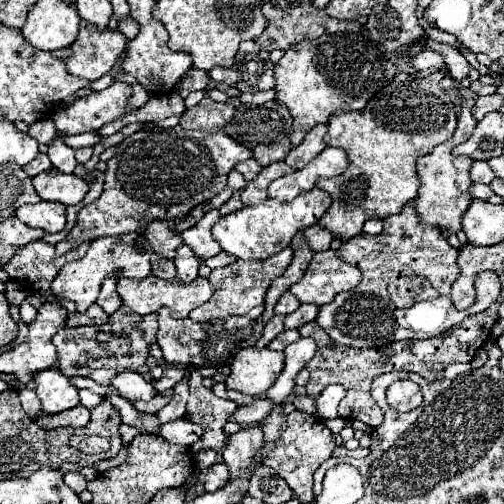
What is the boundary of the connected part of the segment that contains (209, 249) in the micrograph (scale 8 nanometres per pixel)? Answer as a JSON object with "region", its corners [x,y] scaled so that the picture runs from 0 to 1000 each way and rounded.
{"region":[[[431,415],[411,419],[407,431],[403,431],[387,450],[379,450],[379,454],[371,454],[371,458],[359,462],[363,478],[367,478],[367,482],[387,498],[387,506],[399,510],[399,514],[415,514],[415,510],[423,510],[423,506],[431,506],[431,502],[438,498],[435,482],[431,482],[431,478],[423,474],[423,466],[419,466],[419,450],[423,450],[423,442],[435,438],[435,431],[438,431],[438,427],[435,427]]]}

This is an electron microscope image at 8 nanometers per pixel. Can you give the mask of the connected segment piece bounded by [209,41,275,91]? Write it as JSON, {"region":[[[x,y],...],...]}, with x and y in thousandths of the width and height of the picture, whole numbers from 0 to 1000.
{"region":[[[506,81],[478,85],[482,117],[466,109],[466,125],[454,137],[419,137],[415,149],[423,161],[442,161],[450,169],[466,169],[482,157],[482,181],[522,181],[546,169],[542,125],[534,121],[534,105],[522,101]]]}

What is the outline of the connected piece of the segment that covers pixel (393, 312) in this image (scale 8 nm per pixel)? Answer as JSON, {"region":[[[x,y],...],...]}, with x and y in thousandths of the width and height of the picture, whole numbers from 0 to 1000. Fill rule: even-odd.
{"region":[[[823,395],[808,399],[796,423],[772,427],[764,435],[764,450],[756,466],[740,470],[740,466],[716,462],[685,478],[669,494],[669,506],[692,526],[704,526],[708,534],[716,534],[720,554],[704,573],[688,581],[673,581],[657,601],[641,605],[629,625],[629,641],[645,653],[645,661],[665,681],[692,685],[704,692],[752,688],[760,685],[760,673],[764,677],[815,677],[815,673],[871,669],[891,649],[915,641],[923,629],[946,625],[962,617],[966,609],[974,609],[974,601],[986,597],[990,577],[994,577],[994,562],[986,546],[962,538],[942,558],[942,573],[946,573],[942,605],[923,617],[903,613],[891,589],[891,573],[895,573],[895,562],[911,546],[911,530],[907,530],[911,498],[887,482],[875,454],[859,446],[839,446],[831,438],[827,419],[823,419]],[[792,546],[847,550],[855,565],[871,577],[871,593],[855,601],[823,601],[812,613],[780,609],[772,581],[768,581],[768,565],[780,550],[792,550]]]}

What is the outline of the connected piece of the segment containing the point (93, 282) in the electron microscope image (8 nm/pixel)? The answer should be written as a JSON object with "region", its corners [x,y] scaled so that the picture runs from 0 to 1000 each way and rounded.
{"region":[[[248,462],[248,466],[224,466],[224,470],[196,470],[181,478],[181,490],[165,514],[141,518],[121,530],[117,546],[109,550],[101,577],[117,593],[137,593],[149,597],[153,617],[169,621],[177,605],[188,601],[196,585],[196,569],[208,550],[268,550],[268,554],[288,554],[300,542],[300,522],[296,510],[304,502],[304,490],[280,462]]]}

